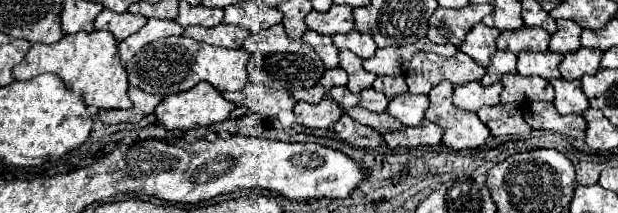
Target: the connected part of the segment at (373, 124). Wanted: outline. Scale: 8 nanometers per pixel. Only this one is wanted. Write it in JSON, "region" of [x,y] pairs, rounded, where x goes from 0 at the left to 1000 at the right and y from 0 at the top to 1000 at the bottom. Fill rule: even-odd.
{"region":[[[576,498],[576,507],[566,507],[560,535],[570,563],[576,563],[579,582],[589,582],[589,592],[605,601],[612,629],[628,629],[628,620],[638,620],[638,610],[647,610],[650,601],[650,573],[644,573],[641,554],[634,554],[625,526],[608,535],[608,526],[595,526],[595,516]]]}

